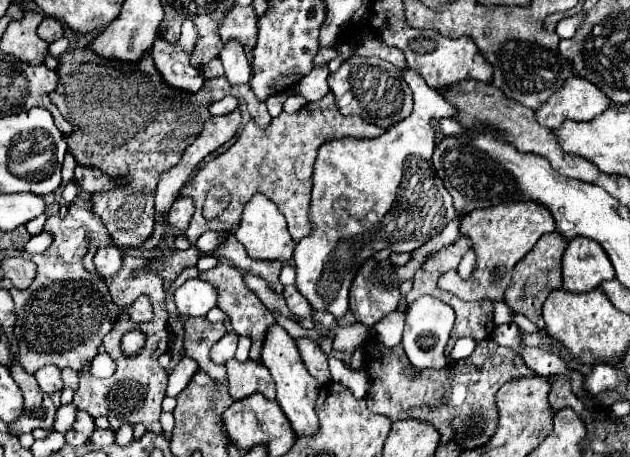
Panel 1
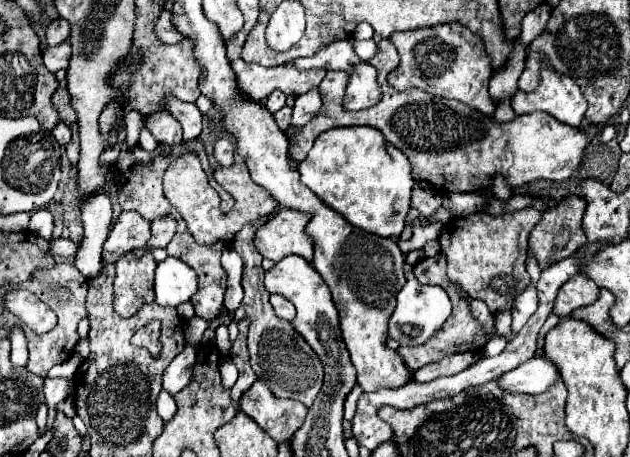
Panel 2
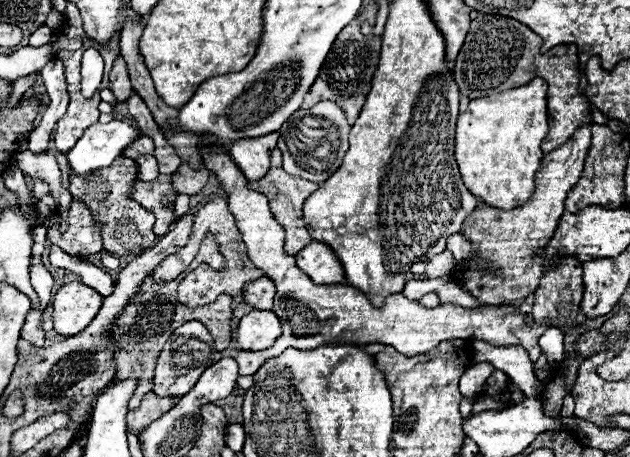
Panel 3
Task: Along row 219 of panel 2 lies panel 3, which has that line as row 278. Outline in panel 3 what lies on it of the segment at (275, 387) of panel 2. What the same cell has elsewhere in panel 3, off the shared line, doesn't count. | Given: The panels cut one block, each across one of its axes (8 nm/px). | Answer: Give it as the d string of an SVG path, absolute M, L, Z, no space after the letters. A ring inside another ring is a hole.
M260 278L256 280L256 284L248 284L248 288L244 288L242 298L256 310L272 310L274 294L276 294L274 282L268 278Z

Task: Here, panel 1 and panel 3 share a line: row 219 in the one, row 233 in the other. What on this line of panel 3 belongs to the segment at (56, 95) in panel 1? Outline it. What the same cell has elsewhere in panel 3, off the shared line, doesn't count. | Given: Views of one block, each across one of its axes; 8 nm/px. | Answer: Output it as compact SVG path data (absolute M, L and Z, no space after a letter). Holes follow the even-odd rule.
M118 156L112 166L92 172L92 176L70 176L70 194L88 206L94 220L100 222L100 232L104 240L104 250L116 256L140 254L156 244L156 234L152 232L154 214L132 200L132 186L138 180L138 166L126 156Z

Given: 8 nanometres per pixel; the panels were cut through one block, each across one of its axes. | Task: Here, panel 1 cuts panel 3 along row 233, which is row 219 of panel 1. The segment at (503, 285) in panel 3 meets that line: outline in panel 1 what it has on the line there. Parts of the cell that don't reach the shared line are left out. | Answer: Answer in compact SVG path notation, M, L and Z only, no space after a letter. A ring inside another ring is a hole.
M532 200L478 208L462 216L460 220L460 232L464 232L464 236L468 236L476 248L476 270L472 278L462 280L456 270L450 270L438 280L438 286L442 290L454 292L462 300L482 300L482 298L502 300L504 290L510 284L510 274L514 264L532 250L532 246L538 242L542 234L548 234L554 230L556 230L554 218L548 212L548 208Z

